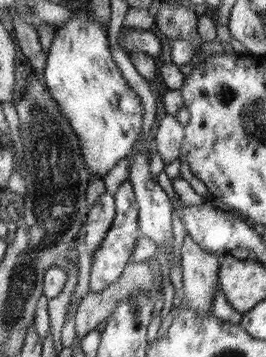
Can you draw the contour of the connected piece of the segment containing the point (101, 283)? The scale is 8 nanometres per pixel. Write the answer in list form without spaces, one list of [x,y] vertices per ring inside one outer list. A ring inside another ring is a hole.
[[[125,180],[114,194],[116,214],[111,227],[103,240],[103,243],[93,251],[93,265],[90,273],[90,291],[100,292],[111,286],[122,277],[126,269],[127,261],[131,259],[131,253],[135,249],[138,236],[141,235],[137,229],[137,208],[135,205],[136,194],[133,191],[132,183]]]

